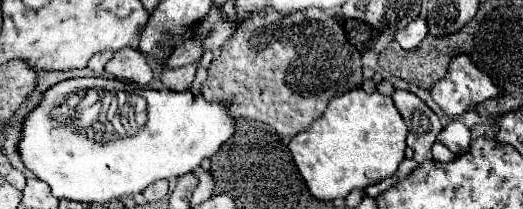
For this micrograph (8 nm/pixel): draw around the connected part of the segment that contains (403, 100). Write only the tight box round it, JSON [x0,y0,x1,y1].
[393,90,443,164]

